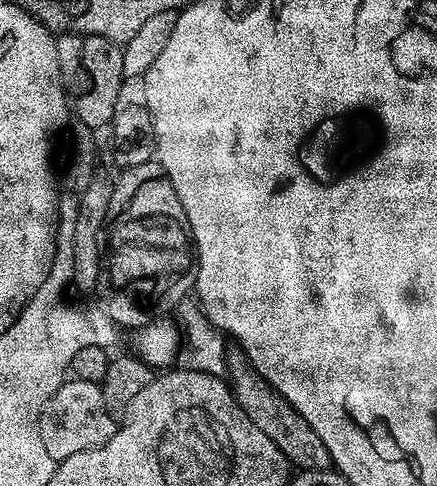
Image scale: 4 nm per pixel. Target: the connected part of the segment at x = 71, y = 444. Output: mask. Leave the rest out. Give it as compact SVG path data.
M66 379L41 412L43 445L47 447L47 455L56 462L79 455L79 451L98 449L115 435L117 426L114 414L105 405L105 390L95 381Z

